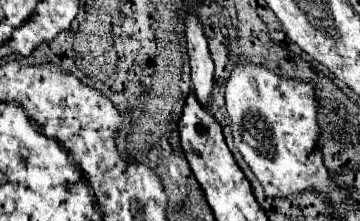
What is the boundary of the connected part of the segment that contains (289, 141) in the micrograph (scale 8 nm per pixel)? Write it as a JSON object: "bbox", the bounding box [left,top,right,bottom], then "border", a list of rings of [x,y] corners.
{"bbox":[225,62,329,196],"border":[[[241,62],[235,64],[227,84],[225,84],[225,106],[227,114],[231,118],[231,134],[233,144],[245,158],[251,172],[261,182],[267,196],[289,196],[293,192],[301,190],[315,190],[315,192],[329,192],[329,172],[323,168],[323,156],[317,146],[319,134],[317,134],[317,98],[315,90],[309,82],[291,80],[285,76],[279,76],[265,68],[263,64],[253,62]]]}

